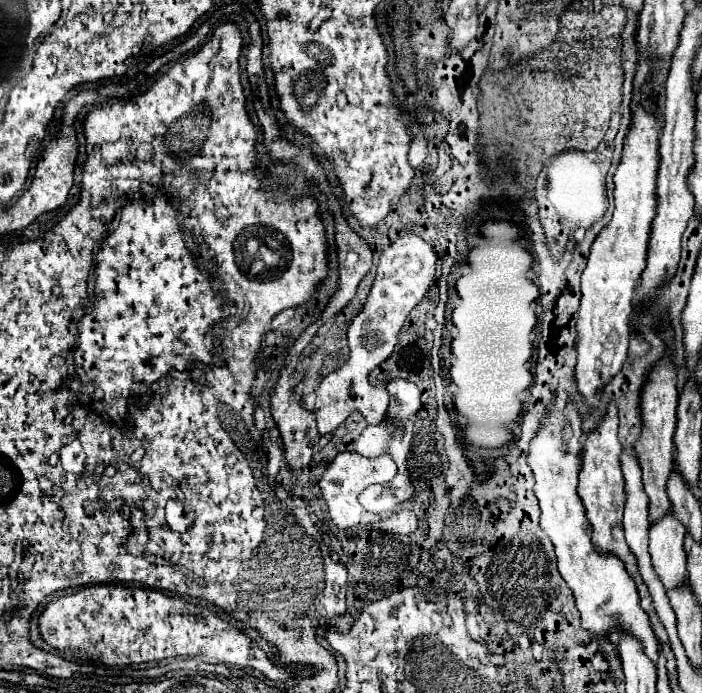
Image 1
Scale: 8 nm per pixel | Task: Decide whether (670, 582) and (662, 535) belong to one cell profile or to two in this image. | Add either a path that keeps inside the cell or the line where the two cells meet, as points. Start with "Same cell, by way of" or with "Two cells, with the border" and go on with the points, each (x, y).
Same cell, by way of (664, 559)

